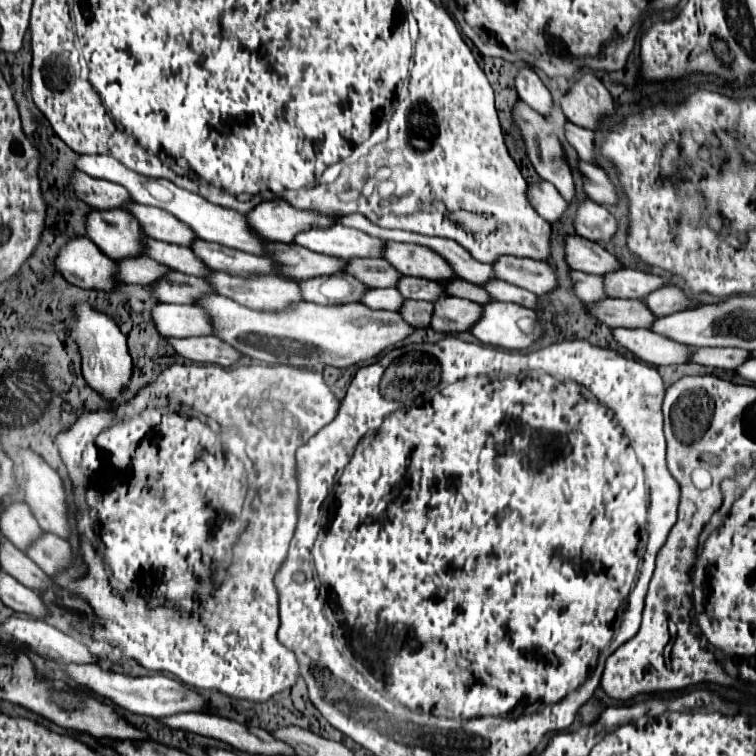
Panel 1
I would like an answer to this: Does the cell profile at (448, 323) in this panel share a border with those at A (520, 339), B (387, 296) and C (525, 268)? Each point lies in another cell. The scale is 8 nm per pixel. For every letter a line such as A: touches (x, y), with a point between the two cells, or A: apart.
A: touches (477, 318)
B: apart
C: apart

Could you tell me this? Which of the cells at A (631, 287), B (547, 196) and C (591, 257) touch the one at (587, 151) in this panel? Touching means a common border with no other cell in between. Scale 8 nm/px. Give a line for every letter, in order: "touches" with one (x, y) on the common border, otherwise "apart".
A: apart
B: apart
C: apart

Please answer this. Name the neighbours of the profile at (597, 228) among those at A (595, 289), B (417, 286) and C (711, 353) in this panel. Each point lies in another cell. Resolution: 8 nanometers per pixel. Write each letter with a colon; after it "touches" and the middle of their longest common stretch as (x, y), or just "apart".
A: apart
B: apart
C: apart

